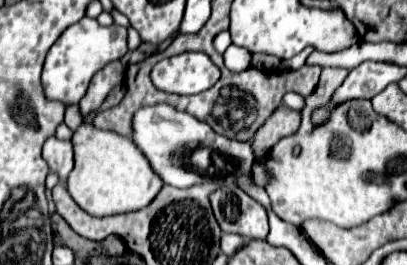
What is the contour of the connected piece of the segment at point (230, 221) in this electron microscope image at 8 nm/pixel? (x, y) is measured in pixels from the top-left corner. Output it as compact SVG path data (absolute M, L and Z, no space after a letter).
M224 186L210 196L214 216L222 232L242 234L248 240L266 240L266 208L238 186Z

